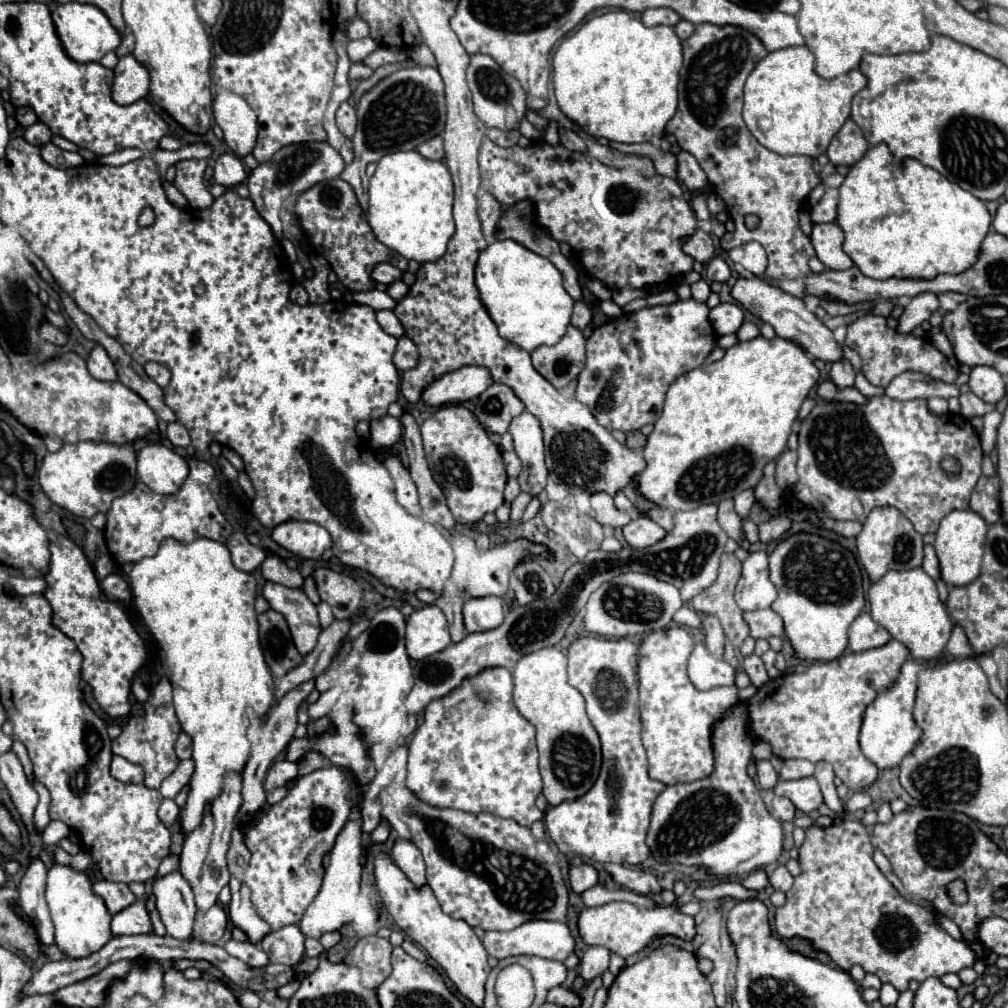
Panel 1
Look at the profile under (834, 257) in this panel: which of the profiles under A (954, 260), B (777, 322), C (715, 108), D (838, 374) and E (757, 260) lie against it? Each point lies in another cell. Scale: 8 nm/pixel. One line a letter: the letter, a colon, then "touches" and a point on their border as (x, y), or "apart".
A: touches (843, 242)
B: apart
C: touches (812, 245)
D: apart
E: apart

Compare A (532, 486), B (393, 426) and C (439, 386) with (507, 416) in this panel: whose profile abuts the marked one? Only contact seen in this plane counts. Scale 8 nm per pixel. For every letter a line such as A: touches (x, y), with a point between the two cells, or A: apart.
A: touches (513, 418)
B: apart
C: touches (483, 390)

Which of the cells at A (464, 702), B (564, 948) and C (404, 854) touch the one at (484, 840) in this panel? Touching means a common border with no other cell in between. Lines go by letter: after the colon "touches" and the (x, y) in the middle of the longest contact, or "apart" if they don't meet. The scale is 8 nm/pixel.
A: touches (477, 812)
B: touches (525, 922)
C: touches (422, 858)

